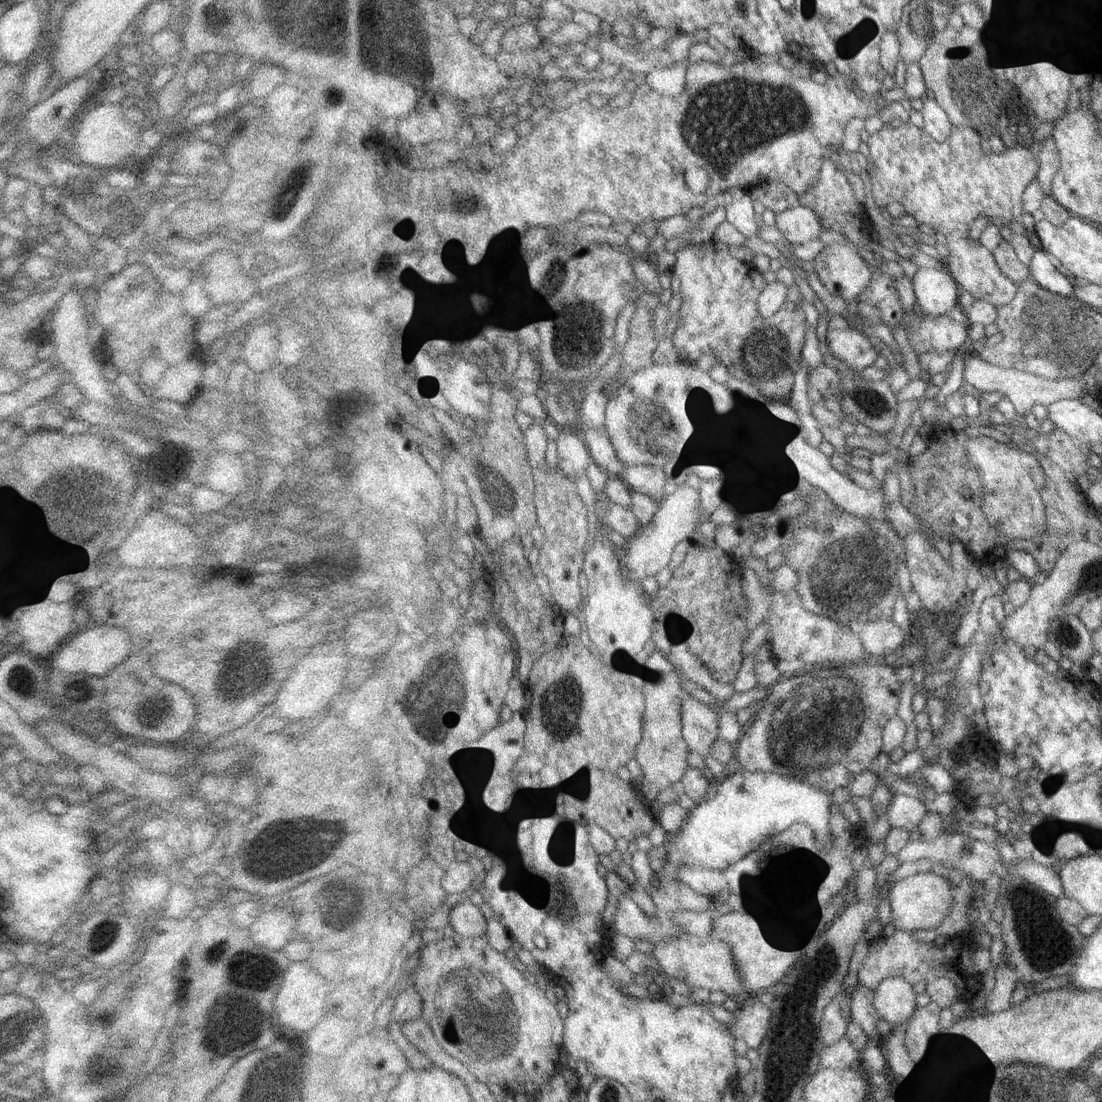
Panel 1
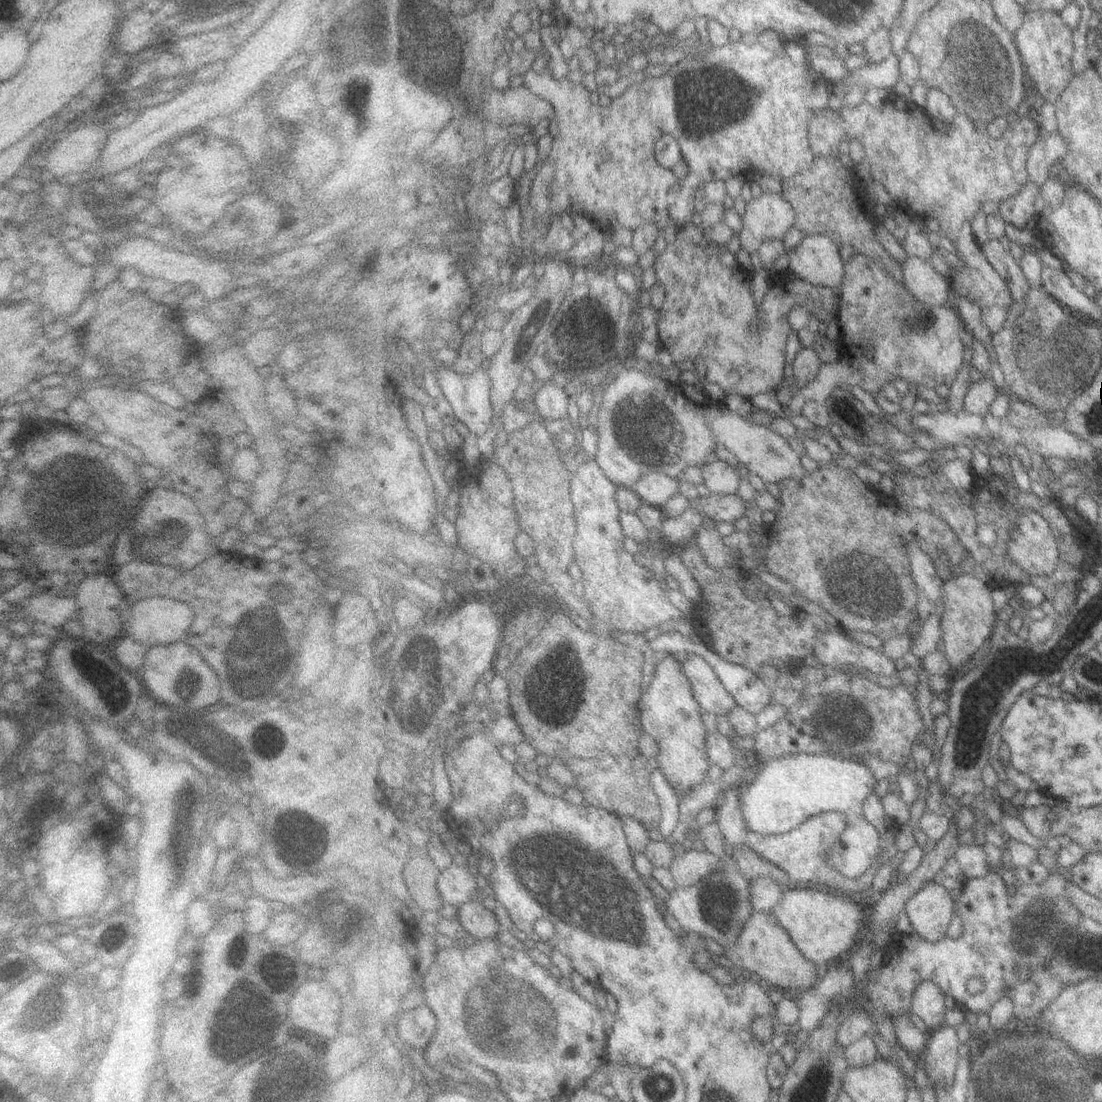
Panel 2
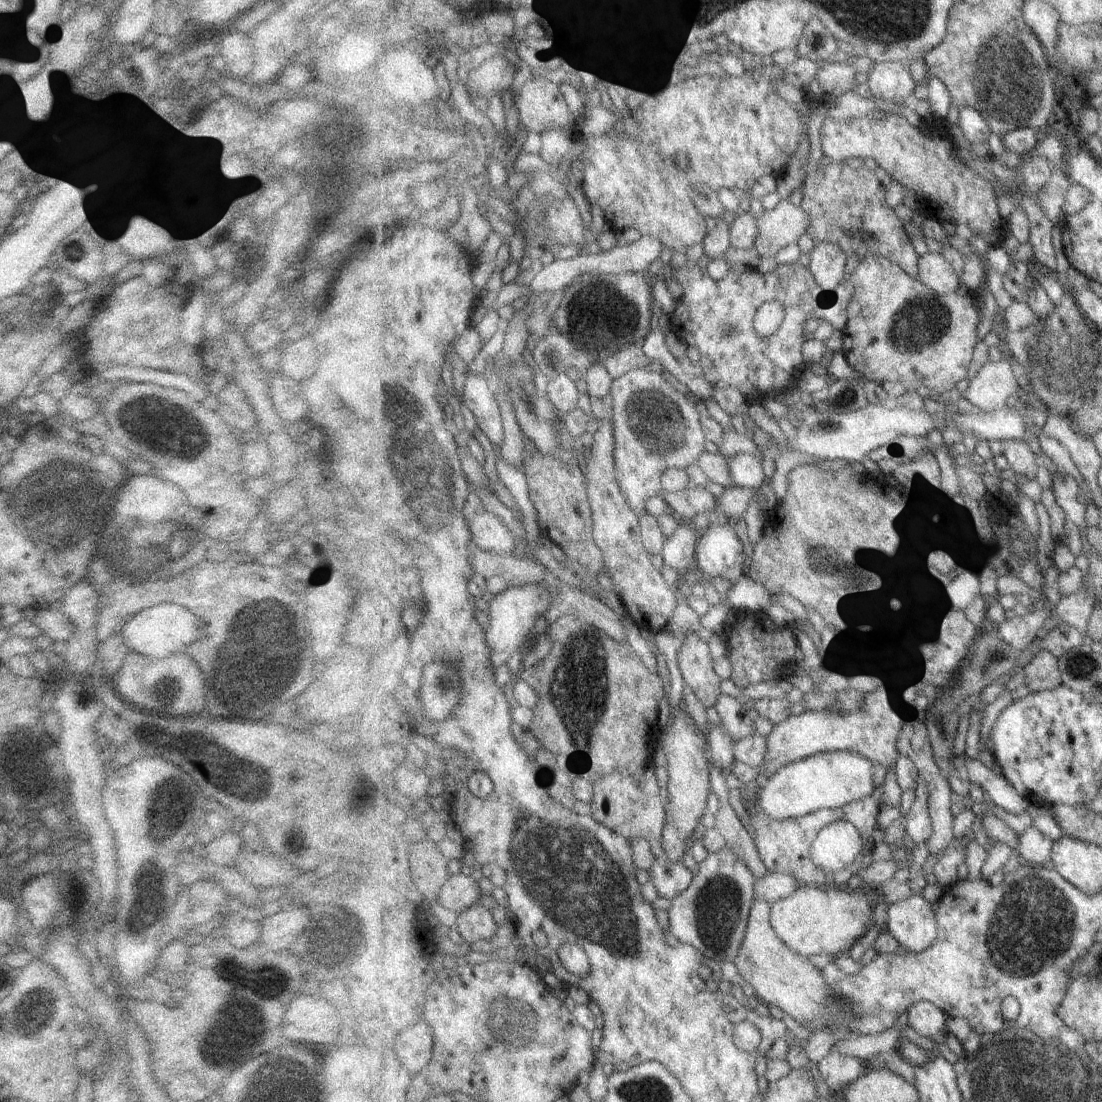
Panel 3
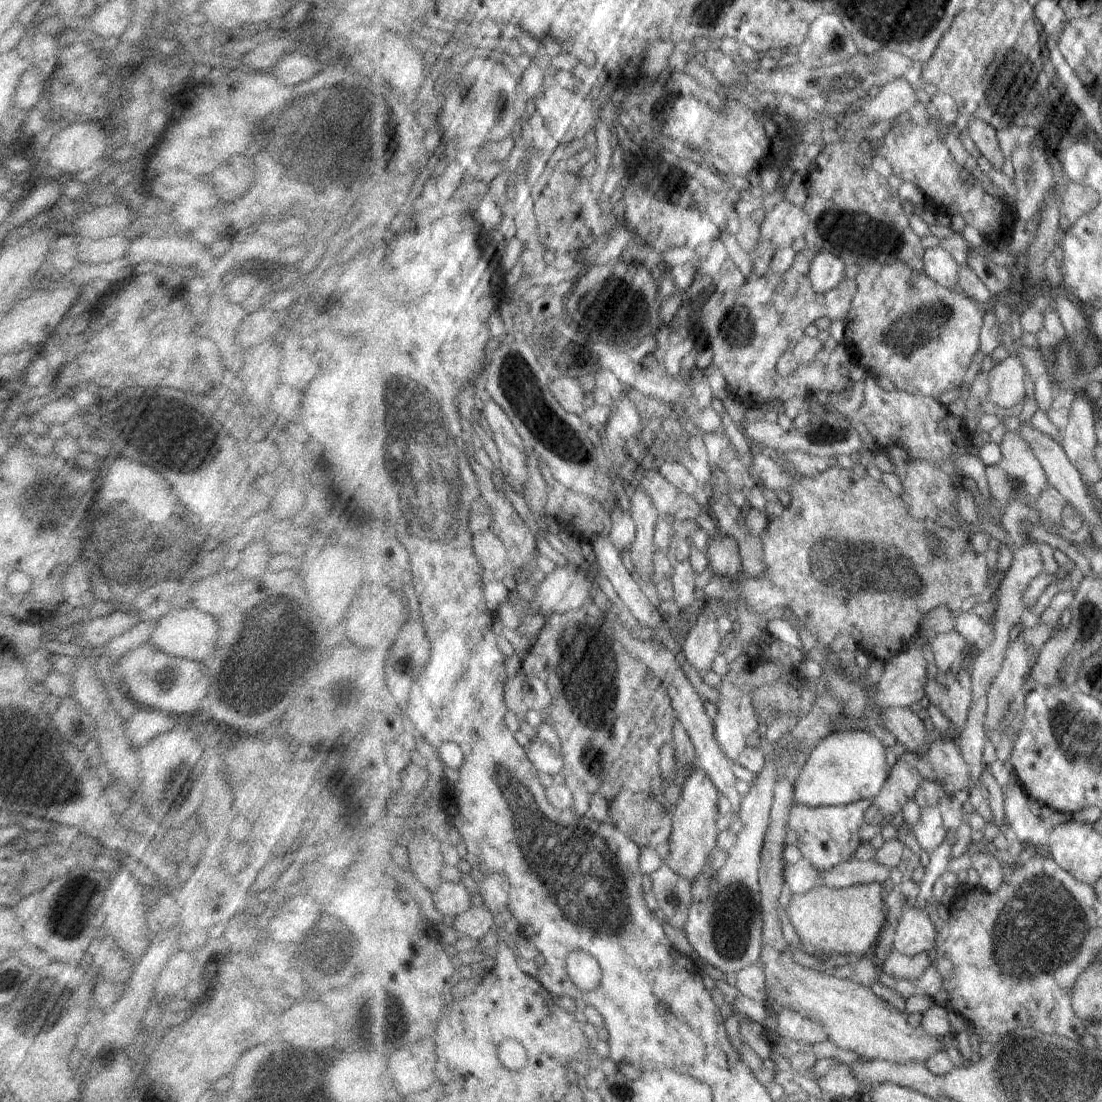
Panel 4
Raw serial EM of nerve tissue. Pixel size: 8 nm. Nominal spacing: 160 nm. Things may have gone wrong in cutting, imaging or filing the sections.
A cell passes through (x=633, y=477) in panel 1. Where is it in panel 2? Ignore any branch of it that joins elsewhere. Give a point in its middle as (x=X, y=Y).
(x=655, y=488)

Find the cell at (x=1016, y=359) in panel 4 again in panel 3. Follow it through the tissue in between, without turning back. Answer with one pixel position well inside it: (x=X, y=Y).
(x=990, y=390)

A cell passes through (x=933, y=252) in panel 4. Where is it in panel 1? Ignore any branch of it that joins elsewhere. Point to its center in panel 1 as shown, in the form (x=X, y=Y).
(x=938, y=290)

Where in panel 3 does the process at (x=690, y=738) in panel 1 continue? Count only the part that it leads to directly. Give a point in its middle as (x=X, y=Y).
(x=694, y=659)

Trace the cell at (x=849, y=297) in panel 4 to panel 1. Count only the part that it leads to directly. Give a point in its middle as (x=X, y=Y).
(x=720, y=311)

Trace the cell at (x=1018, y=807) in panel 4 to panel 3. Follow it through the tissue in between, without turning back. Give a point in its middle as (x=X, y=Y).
(x=1036, y=849)

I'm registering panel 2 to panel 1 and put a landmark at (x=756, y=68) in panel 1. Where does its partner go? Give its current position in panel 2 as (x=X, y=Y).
(x=730, y=46)

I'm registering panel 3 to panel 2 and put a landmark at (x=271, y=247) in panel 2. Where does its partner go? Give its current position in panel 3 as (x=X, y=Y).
(x=274, y=235)

